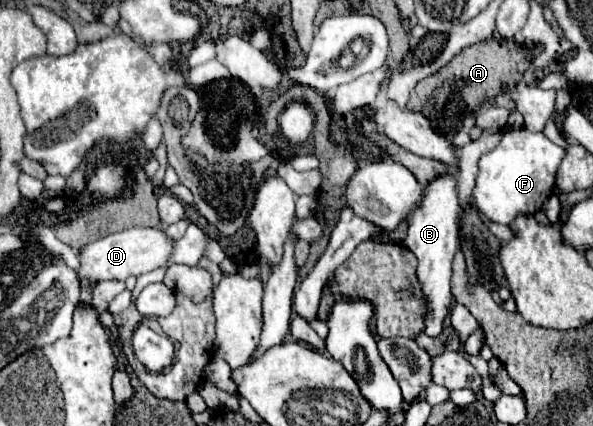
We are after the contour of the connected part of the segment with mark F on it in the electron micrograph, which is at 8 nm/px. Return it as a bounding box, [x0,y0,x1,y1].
[473,130,565,224]

